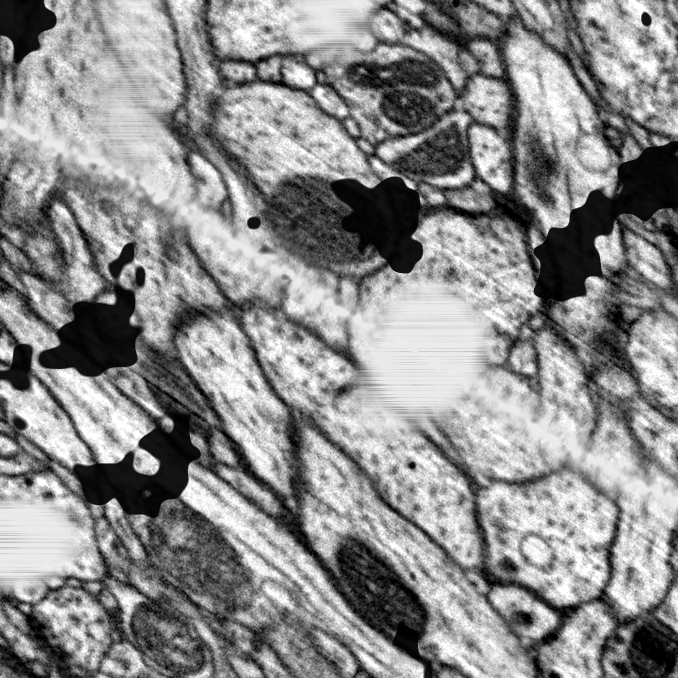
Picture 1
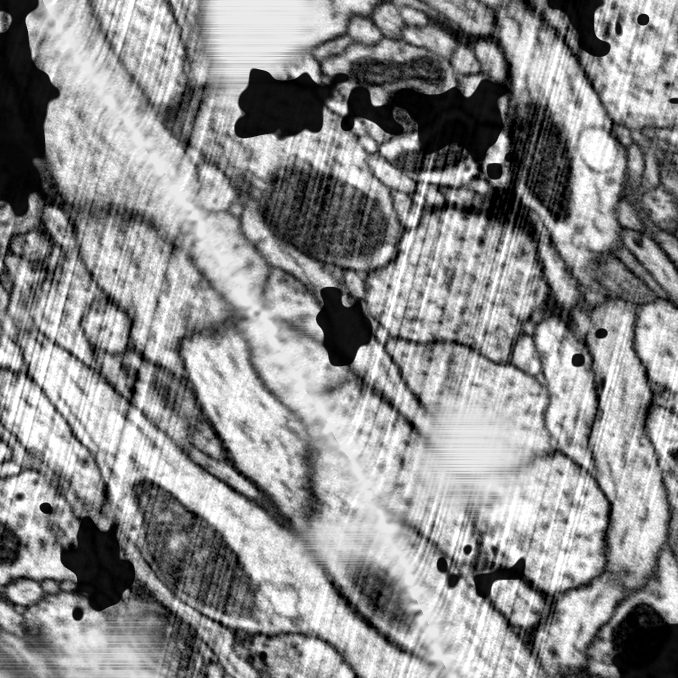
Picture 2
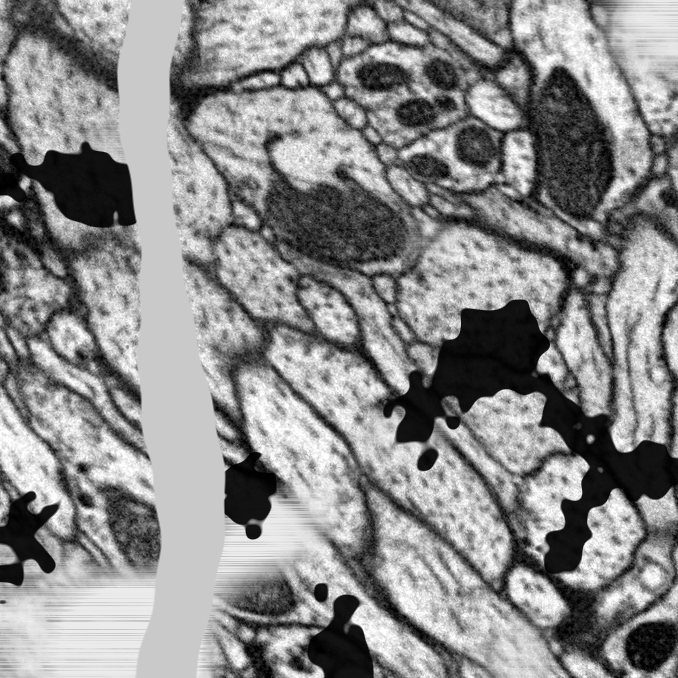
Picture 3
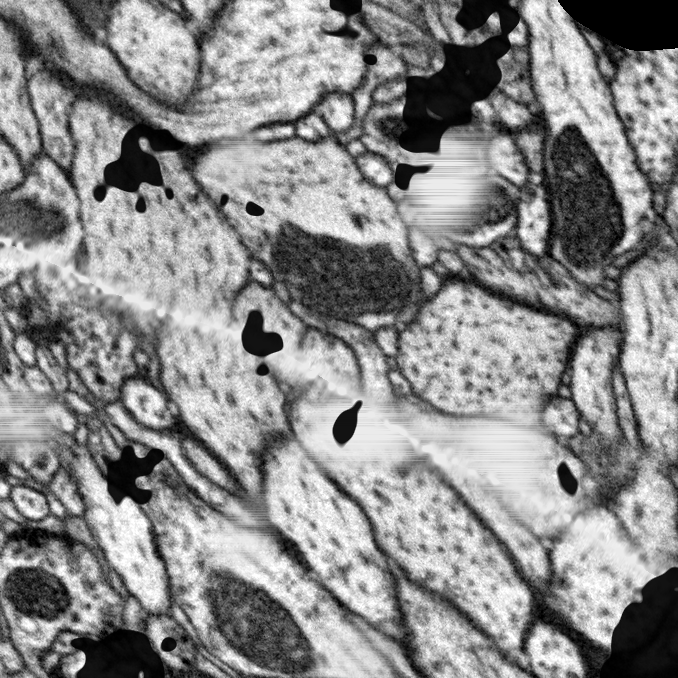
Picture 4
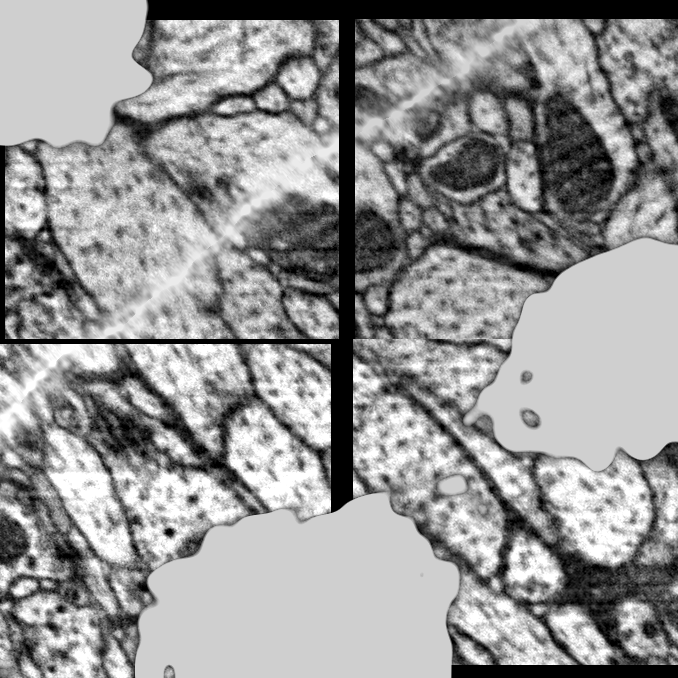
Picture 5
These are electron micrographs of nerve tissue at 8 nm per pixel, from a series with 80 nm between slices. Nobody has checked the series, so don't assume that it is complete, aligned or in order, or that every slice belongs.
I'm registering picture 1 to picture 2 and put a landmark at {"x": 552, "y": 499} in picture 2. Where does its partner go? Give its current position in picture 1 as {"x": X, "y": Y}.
{"x": 564, "y": 510}

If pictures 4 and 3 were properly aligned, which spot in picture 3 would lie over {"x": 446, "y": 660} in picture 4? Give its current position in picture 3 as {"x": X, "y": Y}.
{"x": 433, "y": 598}

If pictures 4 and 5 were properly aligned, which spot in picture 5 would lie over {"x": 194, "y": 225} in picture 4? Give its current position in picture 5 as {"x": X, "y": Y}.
{"x": 158, "y": 200}

